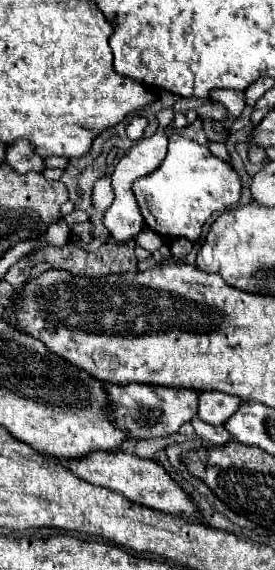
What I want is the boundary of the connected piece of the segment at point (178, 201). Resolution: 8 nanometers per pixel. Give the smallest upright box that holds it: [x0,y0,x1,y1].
[132,136,240,240]

